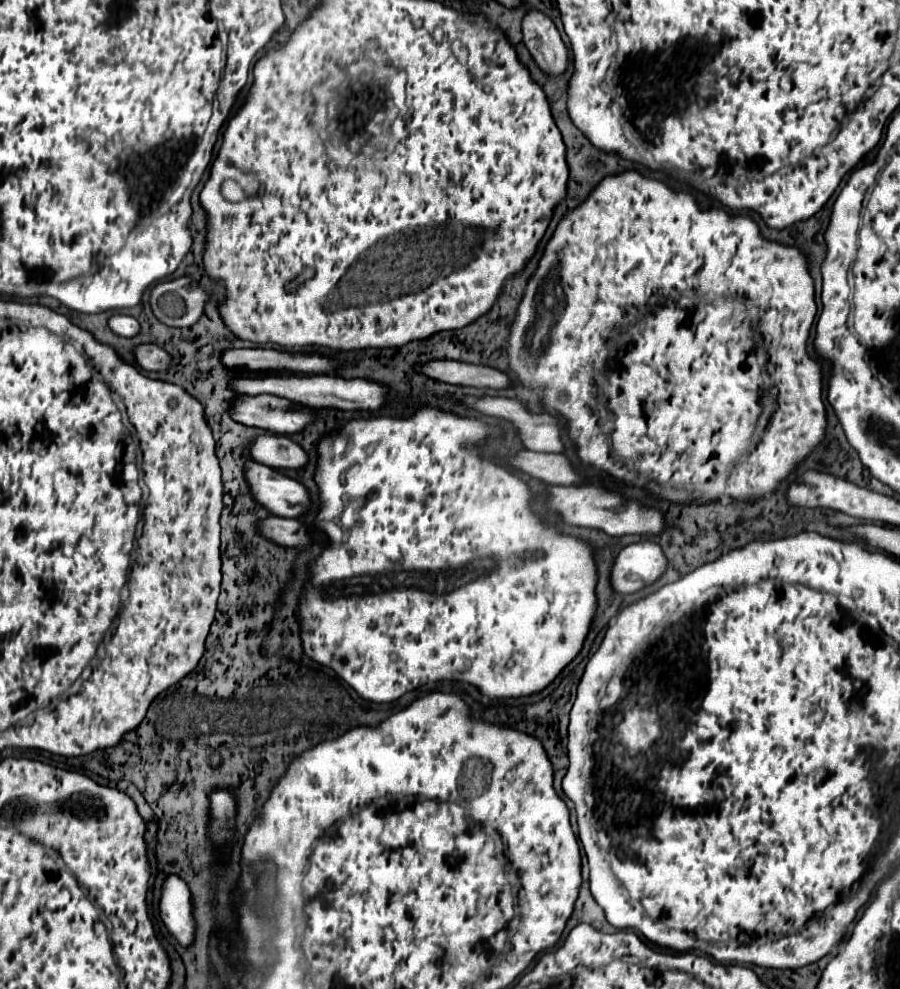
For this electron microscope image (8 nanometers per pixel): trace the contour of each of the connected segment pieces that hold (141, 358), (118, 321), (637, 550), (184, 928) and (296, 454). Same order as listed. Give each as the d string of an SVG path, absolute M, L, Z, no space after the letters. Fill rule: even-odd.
M142 344L134 350L136 362L148 372L168 372L172 356L156 344Z
M114 314L112 318L110 318L110 328L112 328L112 332L116 332L118 336L126 336L126 338L132 338L132 336L136 336L138 332L140 332L140 324L138 324L138 320L136 318L132 318L132 316L124 316L124 314Z
M638 542L622 548L614 558L610 570L612 588L620 594L638 592L644 586L662 576L666 570L666 556L662 554L660 546L654 542Z
M168 876L160 900L160 916L166 928L182 946L192 946L196 938L196 918L192 914L190 886L178 878Z
M258 436L250 450L256 462L262 462L270 468L292 468L300 470L308 464L308 454L288 436Z

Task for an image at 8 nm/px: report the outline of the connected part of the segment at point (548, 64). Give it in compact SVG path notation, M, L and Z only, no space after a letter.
M536 10L528 12L522 20L522 32L534 62L544 74L562 76L568 70L568 50L548 16Z

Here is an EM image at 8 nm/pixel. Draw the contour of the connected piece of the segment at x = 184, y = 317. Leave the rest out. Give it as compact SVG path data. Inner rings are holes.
M176 278L170 282L160 282L152 290L150 306L154 316L176 328L194 326L206 308L210 294L192 278Z

